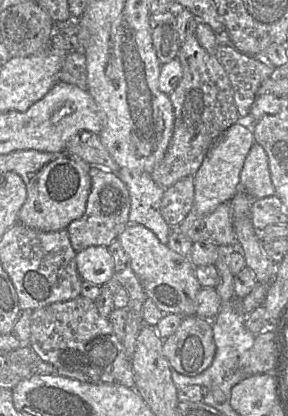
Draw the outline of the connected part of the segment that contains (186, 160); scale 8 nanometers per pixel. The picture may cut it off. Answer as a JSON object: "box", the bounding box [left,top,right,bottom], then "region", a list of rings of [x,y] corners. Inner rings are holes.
{"box":[150,35,239,189],"region":[[[195,35],[180,46],[177,59],[183,75],[178,86],[168,95],[175,117],[173,134],[164,157],[150,173],[151,179],[163,189],[168,189],[183,178],[193,177],[213,143],[239,119],[224,68],[215,55],[200,46]]]}

